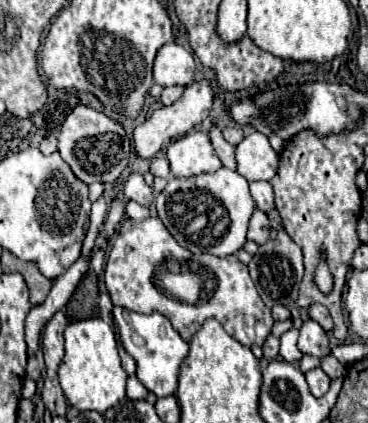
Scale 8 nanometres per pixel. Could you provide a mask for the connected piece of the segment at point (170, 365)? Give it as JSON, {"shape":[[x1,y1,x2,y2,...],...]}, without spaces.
{"shape":[[113,306,111,314,125,352,137,362,137,378,141,380,141,384,157,398,175,394,179,366,189,352,189,344,179,336,179,332,173,330,169,318,161,316,159,312,139,314,121,306]]}

